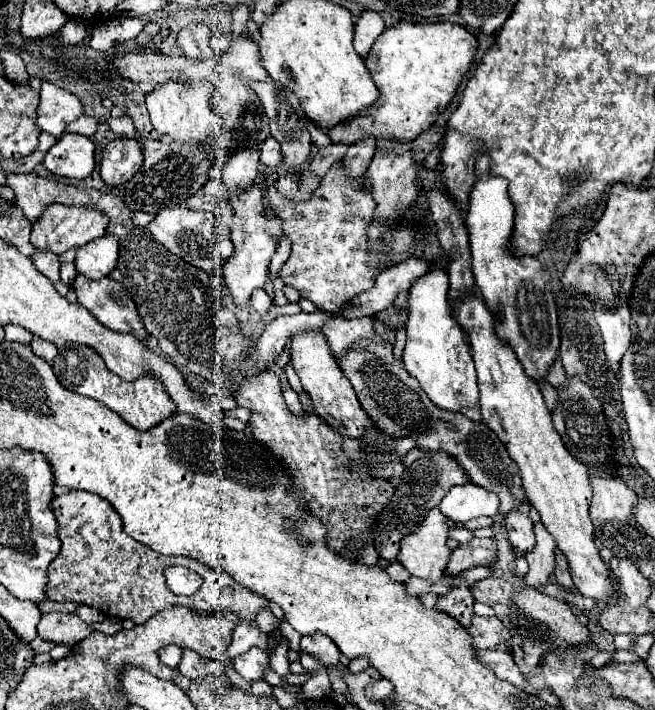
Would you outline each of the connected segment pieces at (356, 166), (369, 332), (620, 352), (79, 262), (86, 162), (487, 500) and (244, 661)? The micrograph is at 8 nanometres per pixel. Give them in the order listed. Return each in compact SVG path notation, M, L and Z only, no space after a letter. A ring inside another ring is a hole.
M366 138L358 144L352 144L342 160L346 176L350 176L352 180L360 180L366 174L370 160L374 158L374 148L376 148L374 138Z
M334 320L334 324L330 324L330 328L326 328L324 336L326 340L330 340L330 348L334 354L342 354L350 348L350 344L356 338L370 338L370 340L378 340L378 334L374 332L374 320Z
M600 304L594 308L596 322L602 330L604 336L604 352L608 356L612 372L618 376L620 370L620 360L630 348L632 342L632 330L630 330L630 310L620 308L620 310L606 310Z
M102 236L82 248L76 250L76 272L90 278L100 280L110 276L110 272L116 268L118 260L118 240L114 236Z
M64 134L44 156L44 168L58 178L82 180L96 166L94 142L80 134Z
M468 482L450 488L438 508L454 522L468 522L478 516L494 516L498 512L498 496L494 496L486 488L478 488L476 484Z
M250 648L248 652L234 656L232 666L246 680L258 680L258 678L262 678L264 670L268 668L268 654L264 650L260 650L260 648Z

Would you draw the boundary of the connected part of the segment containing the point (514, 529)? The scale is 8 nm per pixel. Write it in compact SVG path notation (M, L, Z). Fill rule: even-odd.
M530 502L522 504L522 508L518 508L518 512L510 512L510 516L506 516L508 540L510 540L510 546L516 552L516 556L524 556L536 544L534 524L528 516L528 510L530 510Z

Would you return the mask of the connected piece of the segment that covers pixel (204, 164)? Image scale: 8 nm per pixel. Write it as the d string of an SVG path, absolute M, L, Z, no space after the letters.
M128 116L110 118L108 124L116 134L120 134L124 138L136 138L142 146L144 164L134 174L130 184L126 184L126 190L124 190L124 202L132 212L142 210L142 212L156 214L164 208L182 206L208 180L208 168L212 166L212 160L208 158L206 152L202 152L202 148L186 148L186 144L174 144L174 142L164 144L164 142L154 142L154 140L142 138L136 134L134 124Z

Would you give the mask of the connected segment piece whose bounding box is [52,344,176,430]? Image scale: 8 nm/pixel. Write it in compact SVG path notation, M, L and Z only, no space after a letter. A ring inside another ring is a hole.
M68 344L66 348L62 348L60 354L54 358L52 368L64 388L102 402L104 406L120 414L136 430L150 430L162 420L174 416L176 412L176 404L170 400L170 396L158 380L146 376L134 382L124 382L106 370L106 364L102 364L102 358L92 348L86 348L82 344Z

